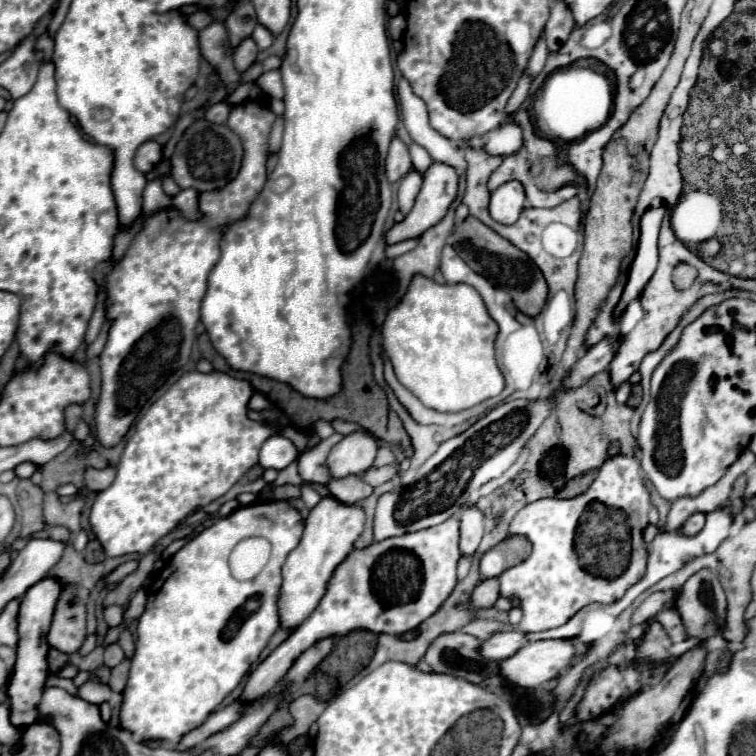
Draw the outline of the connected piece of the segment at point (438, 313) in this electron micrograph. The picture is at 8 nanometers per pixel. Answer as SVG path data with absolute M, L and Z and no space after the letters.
M416 276L402 302L388 312L382 336L384 352L392 360L398 380L422 400L426 408L436 412L462 412L504 390L504 376L496 364L494 340L498 324L490 318L482 296L468 284L438 284L430 278Z

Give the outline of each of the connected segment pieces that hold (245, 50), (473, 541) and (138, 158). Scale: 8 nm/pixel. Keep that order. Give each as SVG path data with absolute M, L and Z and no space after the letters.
M246 38L236 50L234 50L234 66L238 72L246 72L258 58L258 48L252 38Z
M468 508L460 520L460 552L462 552L462 556L474 558L482 536L484 536L484 516L478 508Z
M148 140L142 144L134 156L134 164L140 172L150 172L156 168L156 164L162 160L162 146L156 140Z

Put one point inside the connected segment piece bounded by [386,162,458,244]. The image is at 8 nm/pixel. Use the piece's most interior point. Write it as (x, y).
(440, 188)

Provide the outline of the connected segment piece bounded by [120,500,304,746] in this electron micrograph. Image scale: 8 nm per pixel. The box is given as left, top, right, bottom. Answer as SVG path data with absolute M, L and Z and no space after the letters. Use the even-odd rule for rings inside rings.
M256 502L252 506L240 506L240 510L218 520L172 556L168 568L164 568L156 576L154 586L148 588L150 600L138 622L136 652L132 656L130 676L124 688L124 702L120 708L120 726L124 730L138 734L142 740L164 740L174 746L182 740L184 734L198 728L240 684L250 666L258 660L260 652L266 648L272 634L278 630L276 598L282 582L280 568L288 552L298 546L302 530L302 516L288 502ZM250 536L262 536L270 540L274 568L272 572L262 570L254 580L240 582L230 574L228 556L240 540ZM264 586L268 586L272 594L264 594Z

